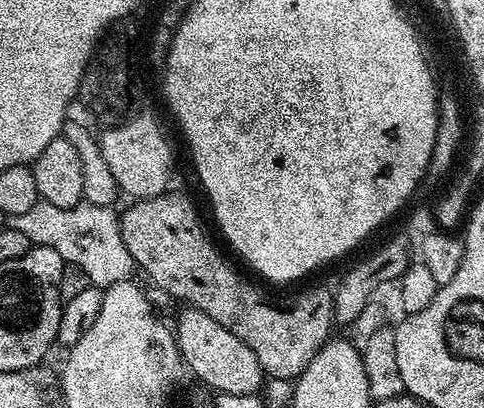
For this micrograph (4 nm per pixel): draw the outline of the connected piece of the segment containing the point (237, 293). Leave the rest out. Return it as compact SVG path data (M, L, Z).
M164 192L158 194L156 198L144 198L142 200L135 200L130 203L131 207L128 208L124 214L121 214L119 218L119 231L121 236L125 240L125 246L129 248L131 253L131 261L136 267L139 266L164 290L167 294L172 294L177 301L183 302L184 307L192 306L197 308L201 312L205 312L205 316L209 316L209 320L217 320L217 324L221 324L221 328L229 328L229 332L233 332L233 336L237 336L237 340L241 340L245 344L249 344L249 349L252 350L253 356L257 356L257 360L261 364L264 375L268 379L273 378L284 378L288 380L294 380L301 376L301 372L305 372L305 368L309 368L309 364L313 360L313 356L317 356L317 352L321 352L321 348L325 343L329 341L332 337L333 331L331 331L331 326L335 322L335 299L333 297L332 291L329 289L322 290L321 287L315 286L312 290L303 290L300 292L296 298L291 298L288 302L274 302L269 295L263 290L255 290L255 286L251 282L246 282L229 263L223 259L223 254L214 246L213 243L207 239L207 234L203 231L203 226L198 222L199 214L195 211L195 206L186 198L183 194L171 194L172 192Z

